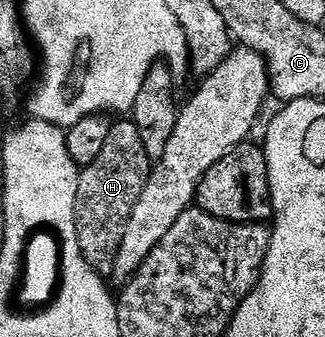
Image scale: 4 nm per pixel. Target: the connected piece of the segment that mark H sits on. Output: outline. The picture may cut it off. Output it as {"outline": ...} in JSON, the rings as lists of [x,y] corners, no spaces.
{"outline":[[[119,118],[112,123],[101,154],[80,171],[75,195],[75,229],[81,254],[95,272],[114,273],[125,226],[133,214],[133,206],[137,206],[137,198],[141,198],[141,190],[145,190],[145,182],[151,177],[152,167],[153,161],[145,154],[137,126],[130,118]]]}

